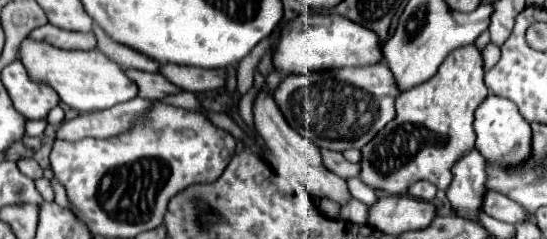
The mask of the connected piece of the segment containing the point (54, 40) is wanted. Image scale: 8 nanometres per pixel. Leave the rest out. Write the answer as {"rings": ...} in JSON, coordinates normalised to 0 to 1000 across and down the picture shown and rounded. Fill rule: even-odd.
{"rings":[[[79,105],[68,113],[53,155],[71,163],[71,172],[86,172],[101,197],[112,205],[174,205],[177,197],[177,155],[170,130],[163,138],[144,138],[144,130],[115,130],[101,105]]]}

